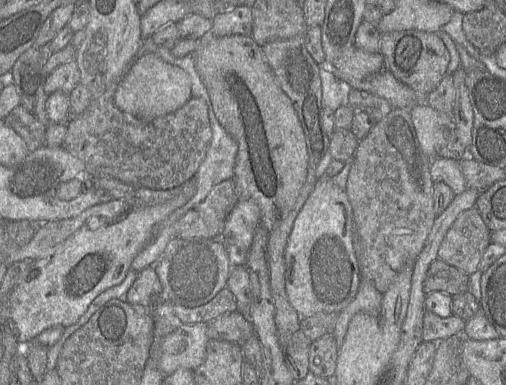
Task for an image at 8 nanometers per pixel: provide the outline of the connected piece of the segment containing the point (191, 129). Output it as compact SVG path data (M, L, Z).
M104 94L91 100L82 114L70 119L67 127L62 146L83 161L91 177L110 177L135 189L167 190L192 179L205 158L212 139L209 107L204 100L195 97L191 97L184 106L172 113L145 121L121 111L115 105L114 97Z

